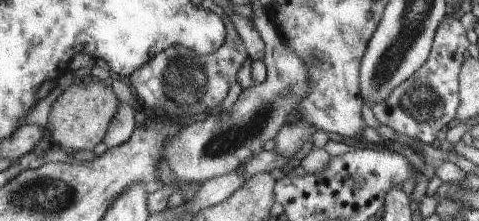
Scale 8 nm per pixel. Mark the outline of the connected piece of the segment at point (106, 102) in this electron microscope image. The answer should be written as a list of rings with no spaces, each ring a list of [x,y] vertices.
[[[91,80],[85,85],[71,84],[55,95],[55,102],[48,112],[51,143],[57,144],[62,149],[77,152],[92,150],[96,144],[104,140],[108,125],[111,124],[120,104],[111,86],[104,85],[99,80],[97,82]]]

